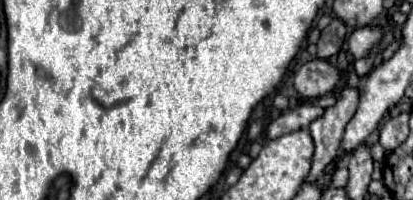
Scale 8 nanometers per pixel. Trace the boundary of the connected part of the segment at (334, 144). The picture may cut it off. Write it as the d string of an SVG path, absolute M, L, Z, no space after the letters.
M345 89L337 103L329 109L325 109L325 115L319 117L315 123L311 123L309 131L315 141L315 155L313 155L313 167L307 175L305 183L315 183L321 179L331 163L335 163L335 157L343 157L345 151L341 147L343 133L347 123L357 111L359 93L357 89Z

